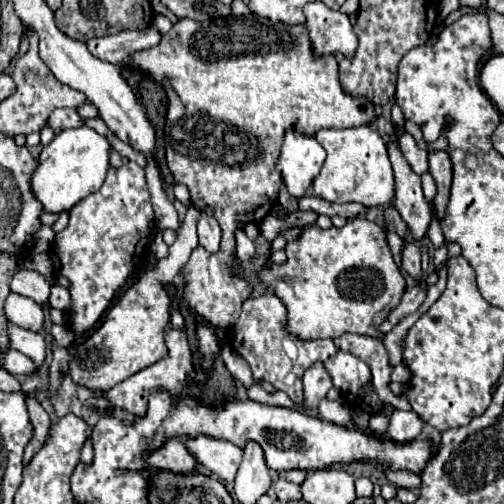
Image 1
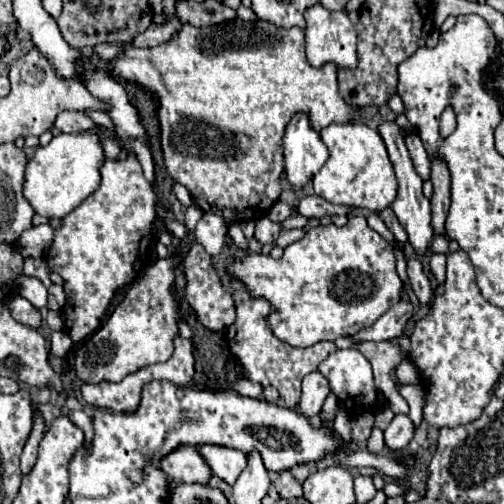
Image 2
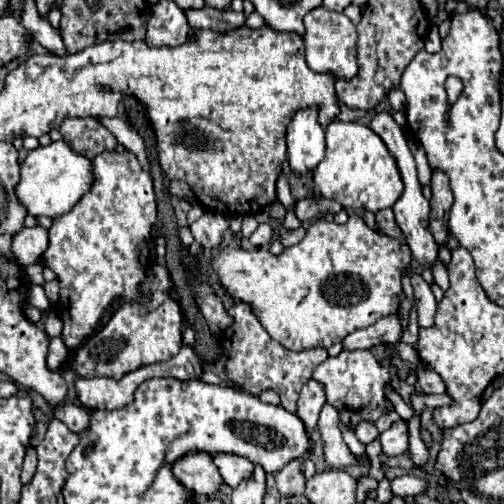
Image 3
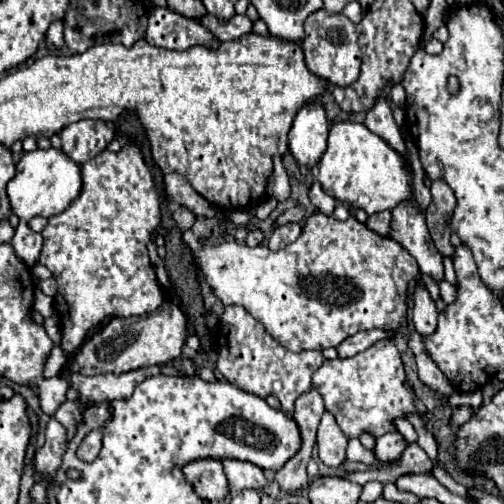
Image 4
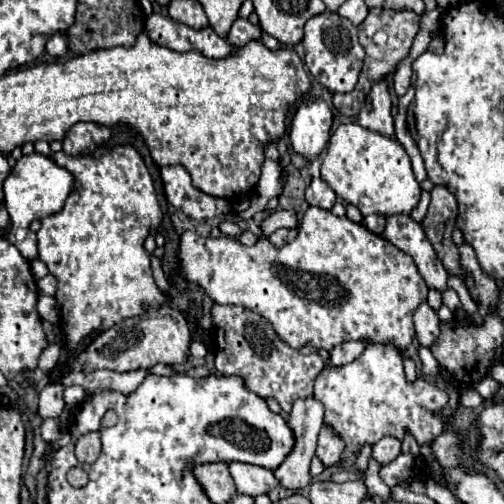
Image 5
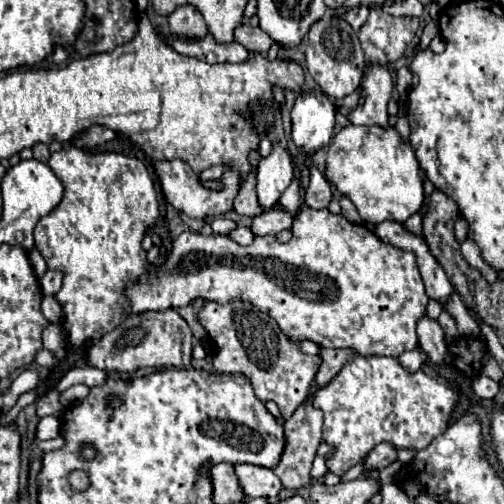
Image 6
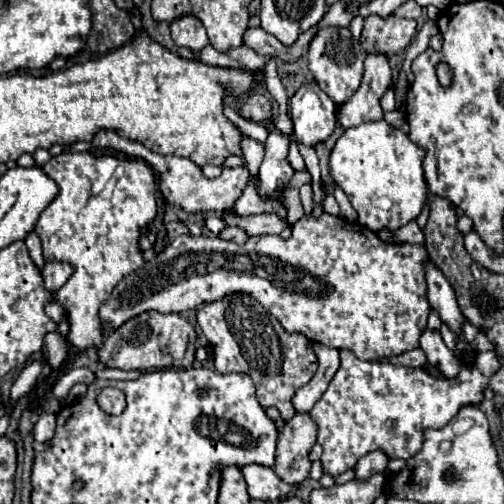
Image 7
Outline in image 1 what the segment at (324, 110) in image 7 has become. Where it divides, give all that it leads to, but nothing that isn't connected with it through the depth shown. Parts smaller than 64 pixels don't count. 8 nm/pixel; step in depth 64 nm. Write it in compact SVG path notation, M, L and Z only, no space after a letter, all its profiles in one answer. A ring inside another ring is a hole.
M292 128L286 132L276 170L282 174L282 180L284 180L284 184L286 184L292 198L302 198L306 194L308 186L318 176L318 172L324 164L324 158L326 158L326 150L314 140L314 136L304 136L304 134L300 134Z

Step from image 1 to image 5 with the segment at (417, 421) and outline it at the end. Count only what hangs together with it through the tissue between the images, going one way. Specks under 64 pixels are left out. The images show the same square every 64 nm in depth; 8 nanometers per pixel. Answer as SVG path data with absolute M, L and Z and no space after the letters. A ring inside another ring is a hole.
M384 436L384 438L380 438L380 440L374 444L372 458L374 458L380 466L386 466L386 464L390 464L400 452L402 452L402 442L396 440L394 436Z

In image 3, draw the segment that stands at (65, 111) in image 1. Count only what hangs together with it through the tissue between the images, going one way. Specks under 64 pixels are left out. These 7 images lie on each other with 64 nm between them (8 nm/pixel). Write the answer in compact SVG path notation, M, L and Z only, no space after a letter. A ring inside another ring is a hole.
M64 118L58 130L76 152L88 154L90 158L100 152L112 152L118 144L112 133L98 124L96 118Z

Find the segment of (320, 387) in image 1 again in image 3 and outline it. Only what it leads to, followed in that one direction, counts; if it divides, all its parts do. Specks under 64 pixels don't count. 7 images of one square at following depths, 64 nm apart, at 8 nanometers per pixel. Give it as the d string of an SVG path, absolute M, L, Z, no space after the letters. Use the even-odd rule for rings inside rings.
M308 380L300 392L300 400L298 400L298 416L302 418L302 422L306 424L308 432L314 430L316 422L318 422L318 414L322 410L326 402L324 396L324 384L320 384L318 380Z

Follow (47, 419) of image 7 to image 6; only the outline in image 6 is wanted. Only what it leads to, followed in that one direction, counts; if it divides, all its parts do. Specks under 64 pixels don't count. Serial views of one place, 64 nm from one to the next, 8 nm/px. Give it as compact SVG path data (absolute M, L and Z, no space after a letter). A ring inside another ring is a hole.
M46 416L38 422L38 438L48 440L60 436L60 420L56 416Z

